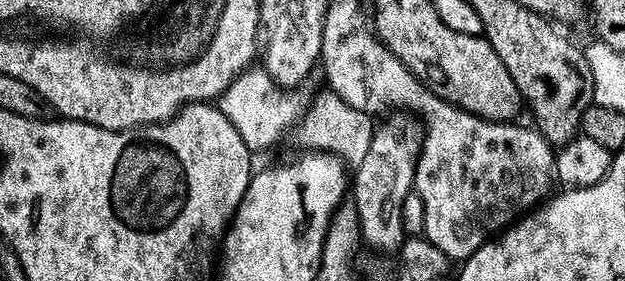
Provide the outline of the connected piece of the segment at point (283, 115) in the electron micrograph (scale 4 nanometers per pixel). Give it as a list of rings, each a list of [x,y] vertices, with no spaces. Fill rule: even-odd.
[[[248,68],[238,74],[233,83],[235,94],[235,114],[233,121],[241,140],[252,152],[267,150],[283,133],[290,131],[302,118],[305,109],[302,89],[284,90],[278,86],[262,68]],[[256,69],[256,70],[255,70]]]

